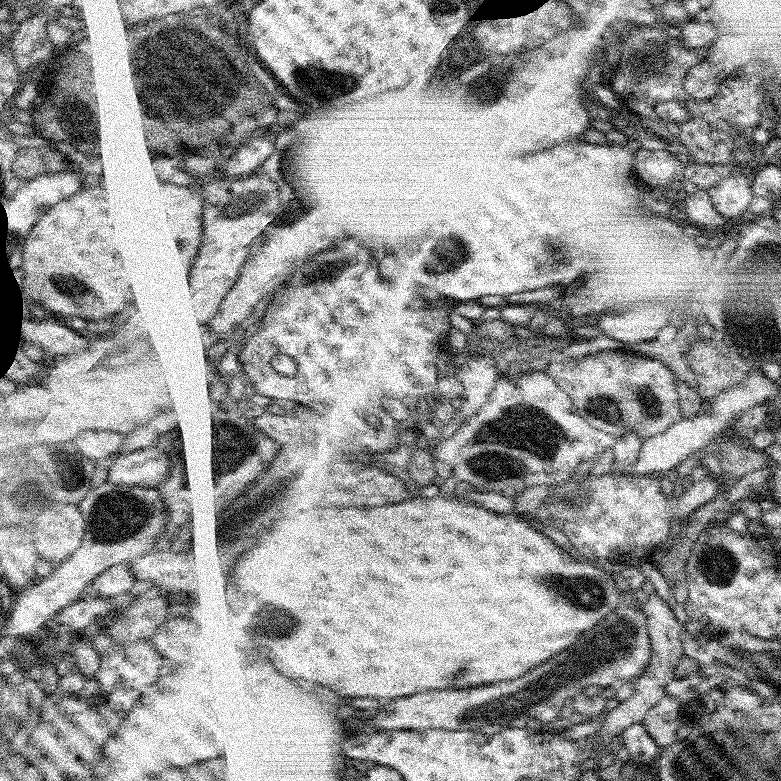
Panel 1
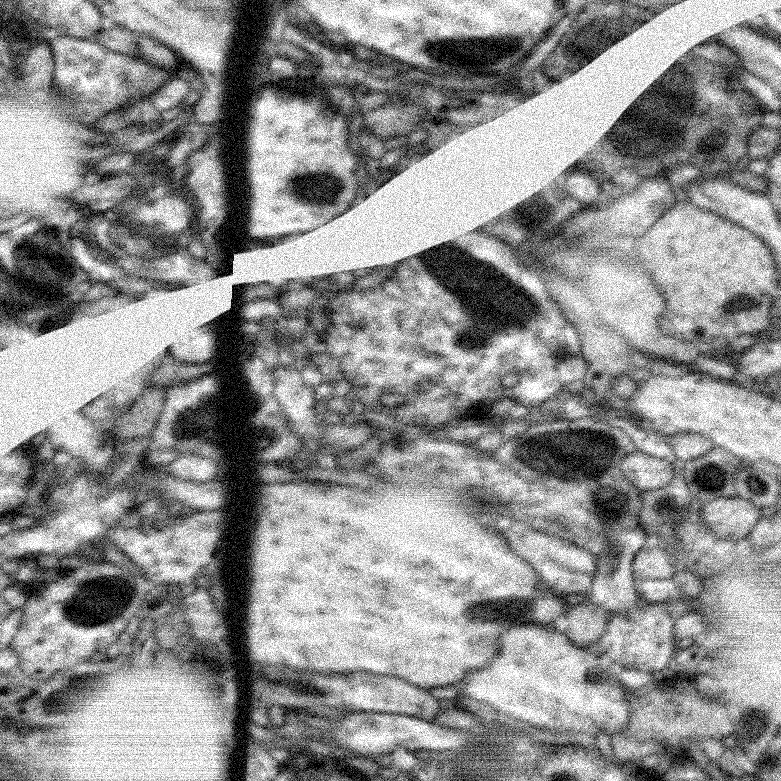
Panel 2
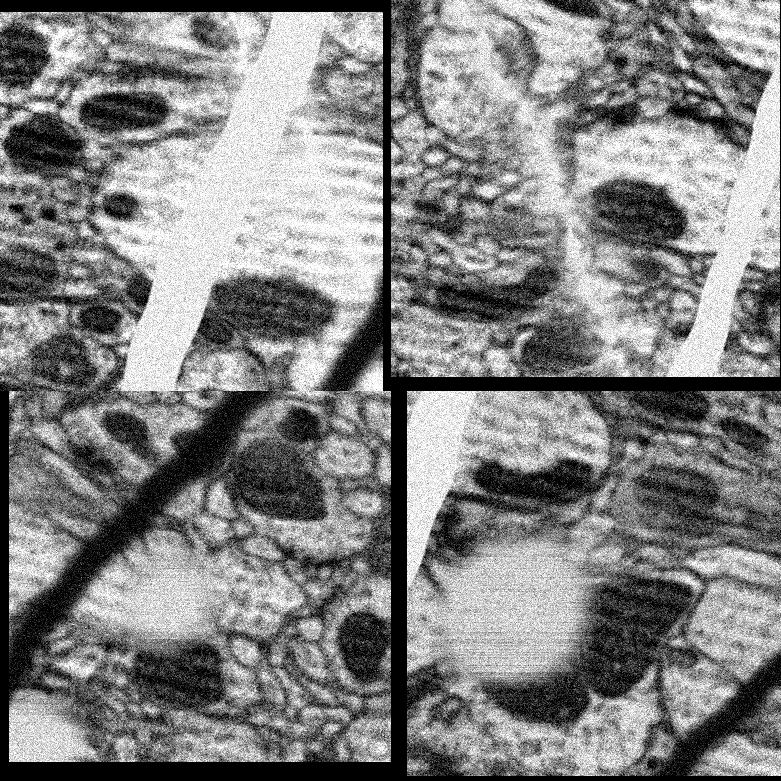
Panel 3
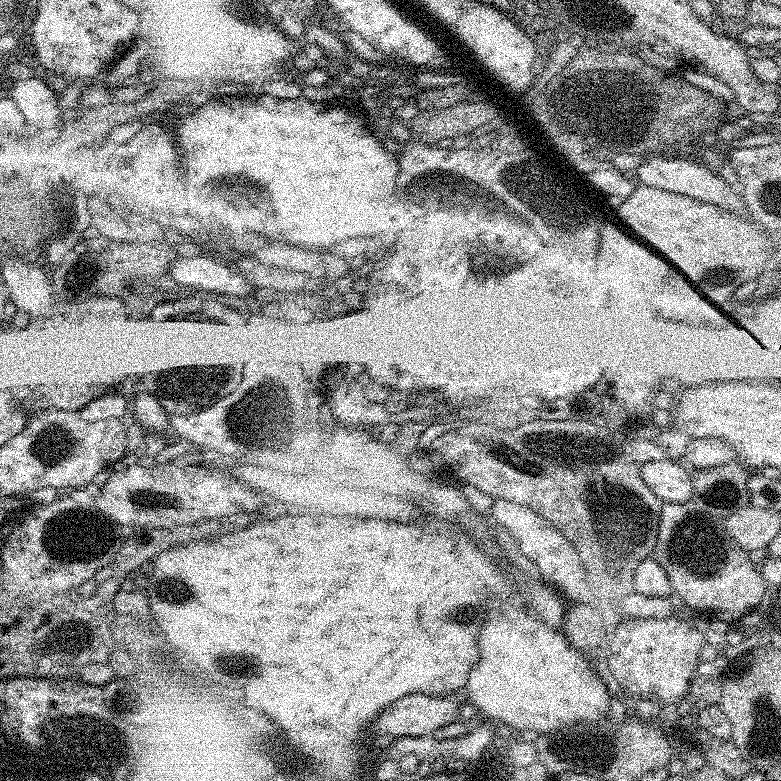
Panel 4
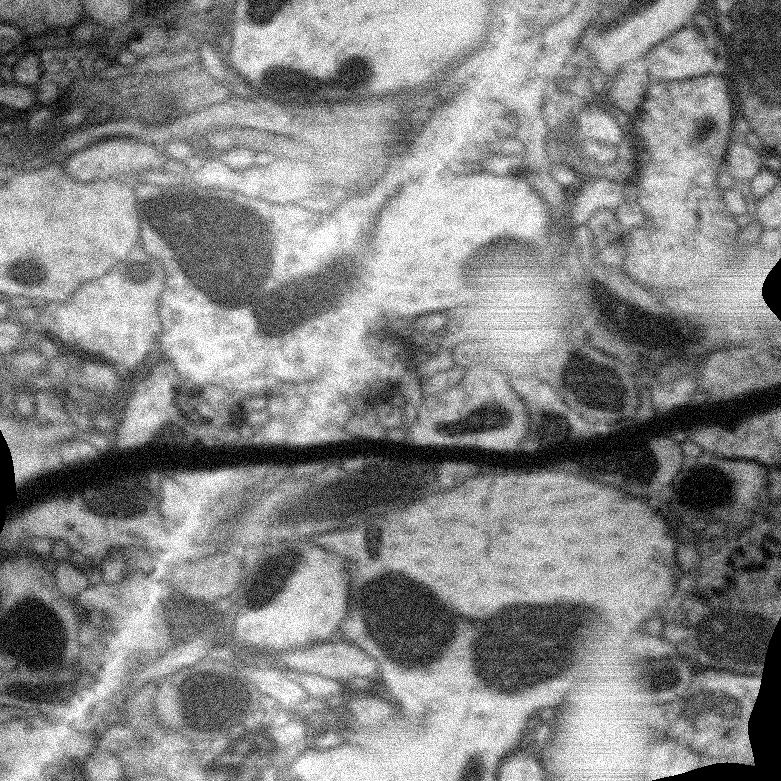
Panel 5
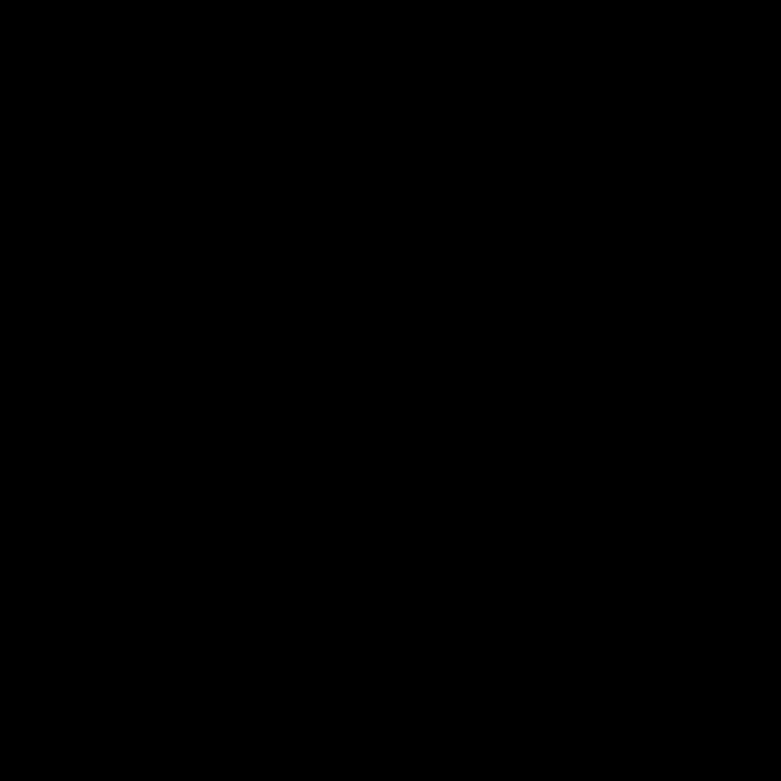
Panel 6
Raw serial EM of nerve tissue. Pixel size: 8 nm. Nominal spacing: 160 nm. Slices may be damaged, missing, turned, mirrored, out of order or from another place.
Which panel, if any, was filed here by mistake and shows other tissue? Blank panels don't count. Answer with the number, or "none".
none

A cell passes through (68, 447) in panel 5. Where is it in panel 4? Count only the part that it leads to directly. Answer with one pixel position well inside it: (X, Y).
(703, 453)

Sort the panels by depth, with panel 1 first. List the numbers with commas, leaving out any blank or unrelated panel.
1, 2, 4, 3, 5

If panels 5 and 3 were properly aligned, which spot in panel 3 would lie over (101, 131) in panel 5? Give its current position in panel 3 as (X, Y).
(738, 523)

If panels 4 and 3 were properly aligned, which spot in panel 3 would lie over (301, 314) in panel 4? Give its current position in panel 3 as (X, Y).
(660, 316)

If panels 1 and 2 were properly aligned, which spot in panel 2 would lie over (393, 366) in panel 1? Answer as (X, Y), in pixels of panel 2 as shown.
(373, 345)

